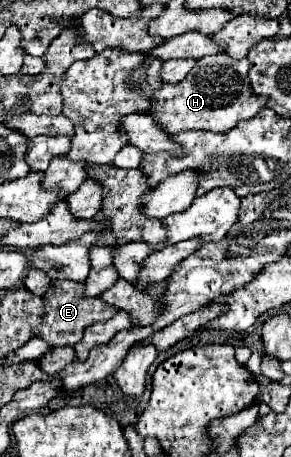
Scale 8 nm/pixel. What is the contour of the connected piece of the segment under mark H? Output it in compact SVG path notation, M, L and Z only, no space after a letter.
M225 52L203 56L191 68L187 78L181 84L163 84L151 96L151 108L147 112L153 120L171 134L183 130L211 130L211 132L227 132L237 122L253 118L261 108L265 108L267 98L255 96L247 78L249 60L235 60Z

